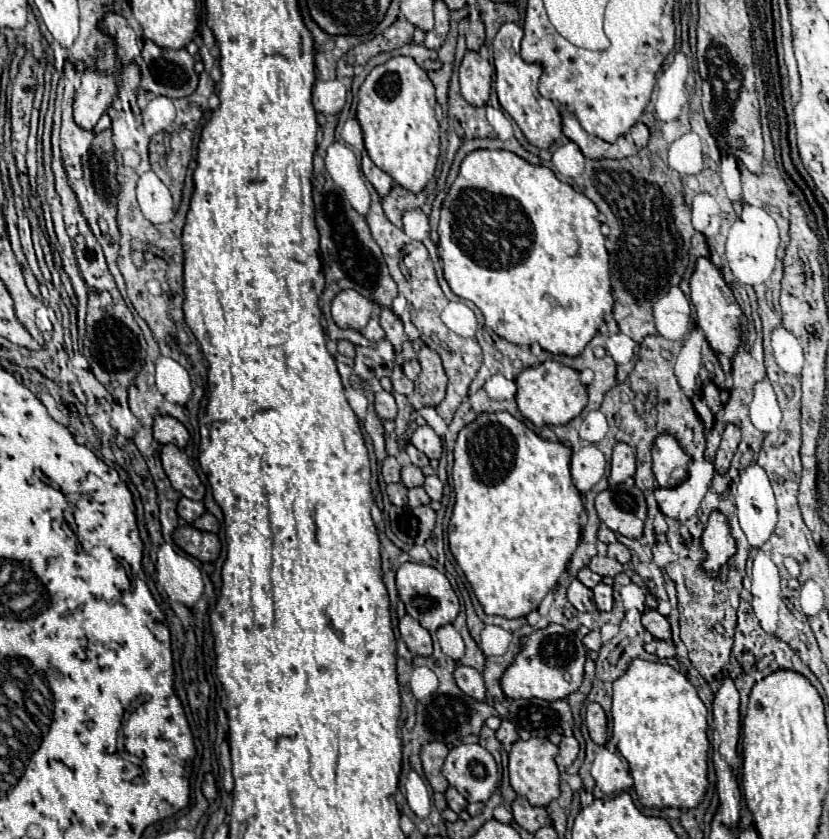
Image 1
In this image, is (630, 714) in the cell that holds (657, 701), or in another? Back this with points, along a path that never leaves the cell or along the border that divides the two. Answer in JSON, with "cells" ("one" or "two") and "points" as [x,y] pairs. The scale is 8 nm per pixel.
{"cells":"one","points":[[634,711]]}

